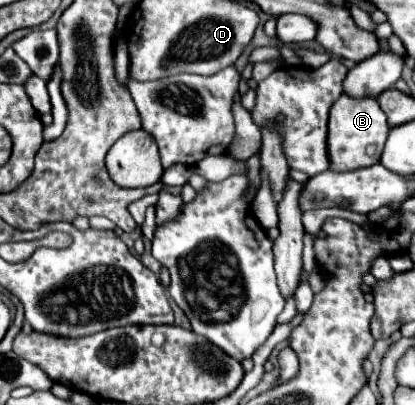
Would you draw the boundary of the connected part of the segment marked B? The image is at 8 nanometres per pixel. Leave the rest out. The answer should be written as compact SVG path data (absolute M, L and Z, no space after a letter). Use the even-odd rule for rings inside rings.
M341 95L329 111L329 133L327 133L327 153L329 153L329 169L331 171L355 171L369 165L379 163L389 127L383 109L379 107L377 99L369 101L351 101L351 97ZM373 145L373 151L367 147Z

